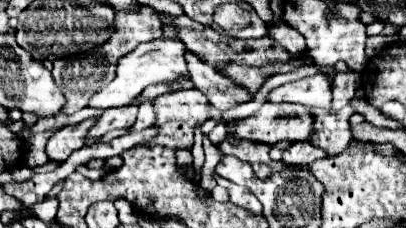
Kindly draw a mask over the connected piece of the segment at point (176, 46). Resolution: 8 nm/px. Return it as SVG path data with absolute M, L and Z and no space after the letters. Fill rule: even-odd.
M179 37L155 39L155 41L149 41L149 43L141 43L137 49L133 49L129 55L125 55L125 57L121 57L117 61L115 79L109 85L105 85L101 91L93 93L93 97L89 99L87 107L107 109L107 107L129 105L147 85L173 81L179 75L187 75L189 77L189 71L185 67L185 59L183 59L185 51L187 51L187 47L181 43Z

